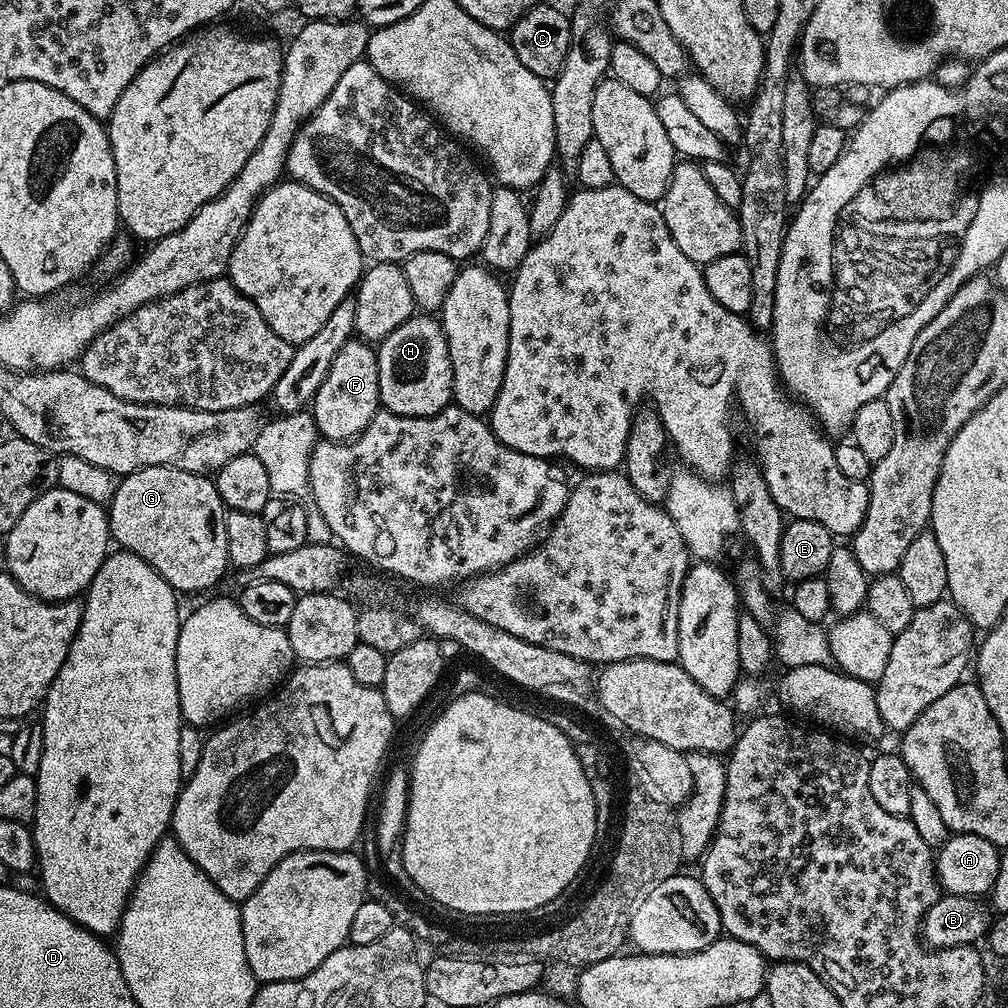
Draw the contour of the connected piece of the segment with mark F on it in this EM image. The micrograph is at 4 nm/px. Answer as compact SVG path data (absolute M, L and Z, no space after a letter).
M359 338L350 339L334 354L334 362L310 405L319 435L325 440L354 440L370 426L374 414L381 408L376 348Z

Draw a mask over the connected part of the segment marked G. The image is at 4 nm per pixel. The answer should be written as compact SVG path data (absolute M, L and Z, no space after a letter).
M150 466L143 468L137 472L127 473L119 481L117 492L114 494L111 503L106 508L108 514L108 531L111 539L116 540L121 549L125 552L133 552L138 554L138 558L142 558L150 566L154 566L154 570L158 570L158 574L162 574L162 578L166 578L166 582L170 587L175 588L177 593L184 592L204 592L207 588L212 588L224 576L224 571L229 571L228 551L226 550L226 509L222 498L218 494L215 483L207 475L198 472L187 472L186 470L178 470L177 468L167 468L166 466Z

